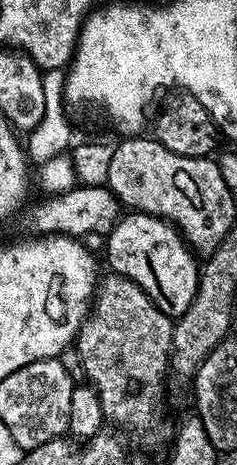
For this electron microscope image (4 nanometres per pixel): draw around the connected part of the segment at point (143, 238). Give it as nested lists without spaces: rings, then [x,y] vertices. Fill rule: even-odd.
[[[132,212],[127,216],[121,217],[106,235],[108,262],[112,265],[109,267],[123,278],[134,280],[163,314],[173,320],[180,318],[190,308],[190,300],[194,300],[200,275],[197,255],[188,249],[184,237],[172,223],[152,214]]]

